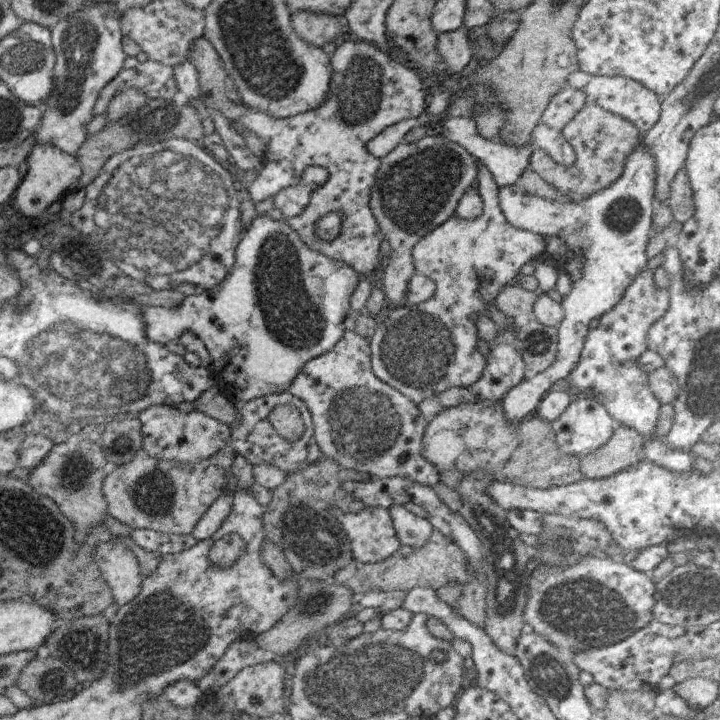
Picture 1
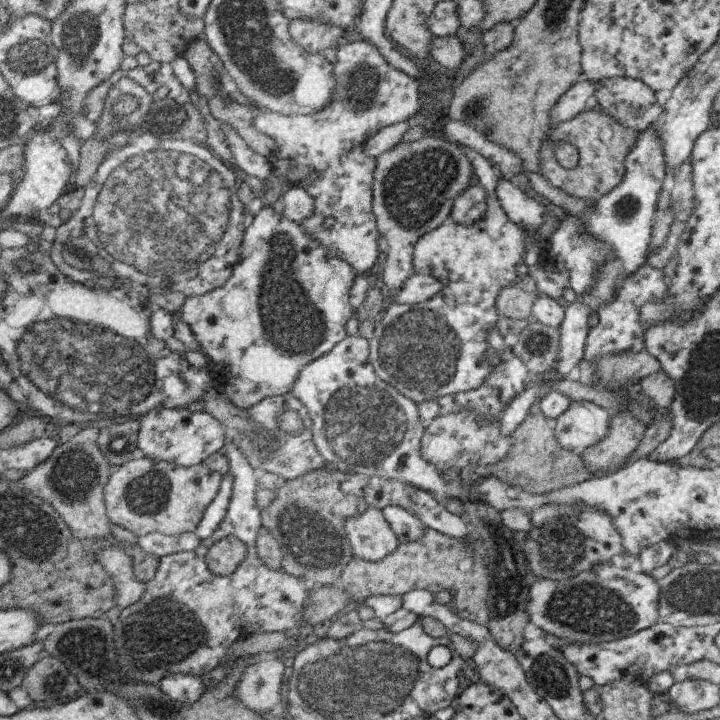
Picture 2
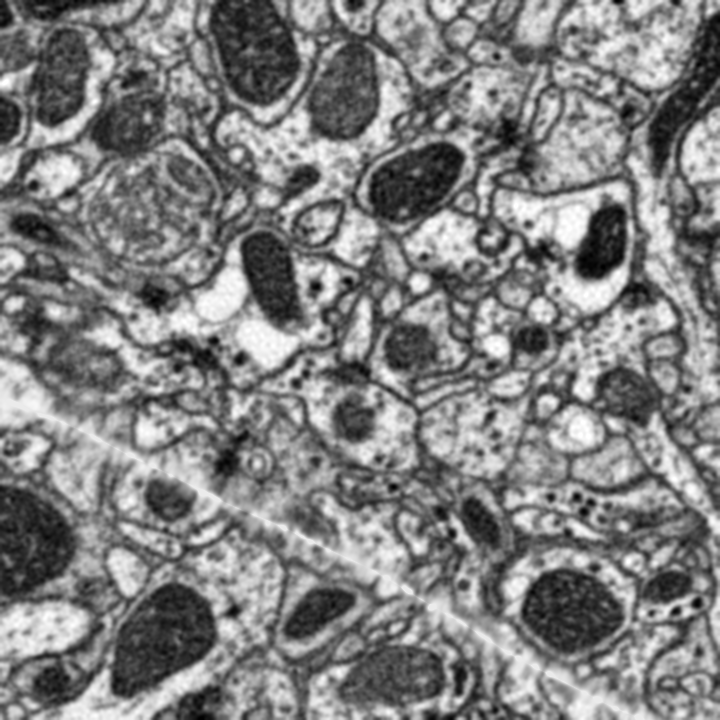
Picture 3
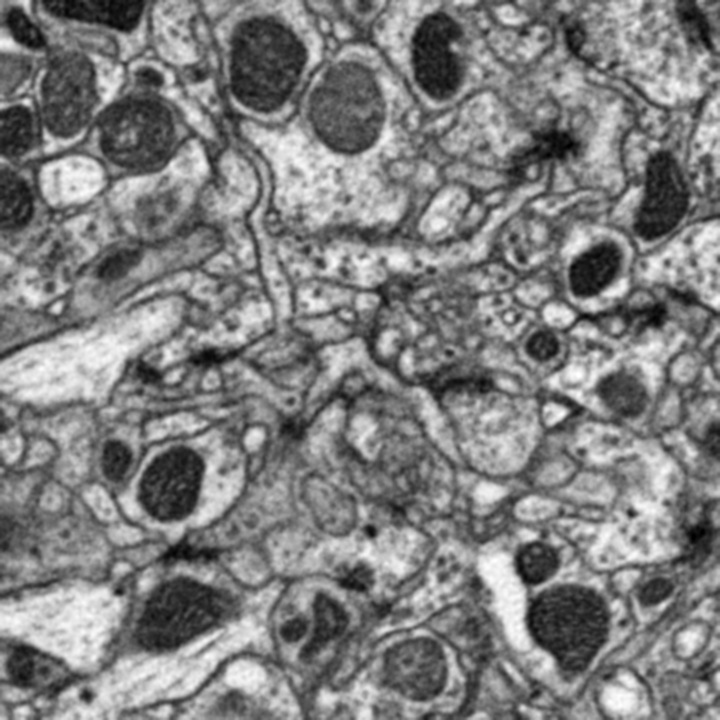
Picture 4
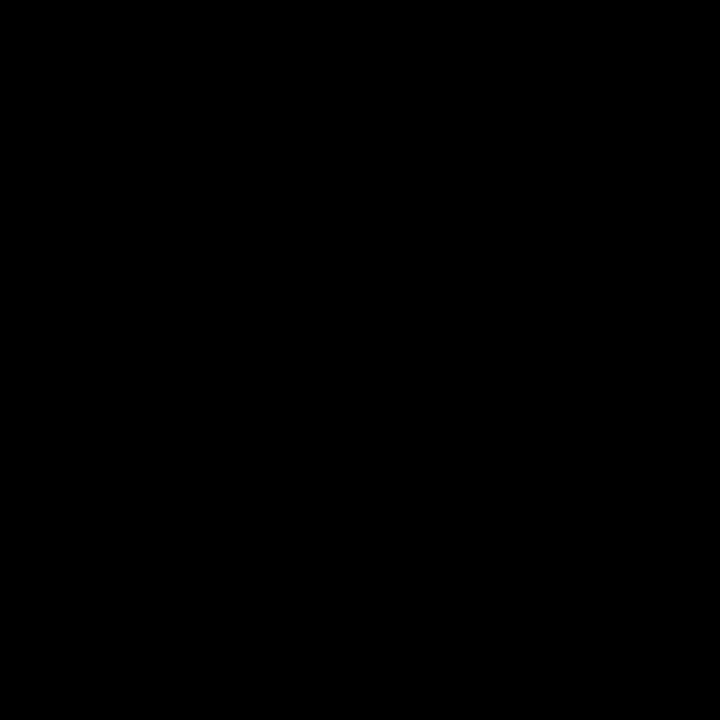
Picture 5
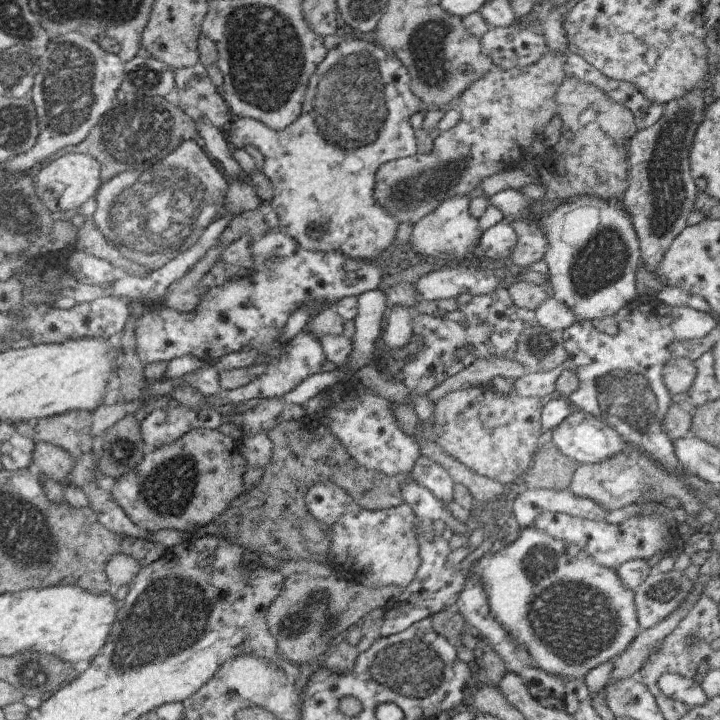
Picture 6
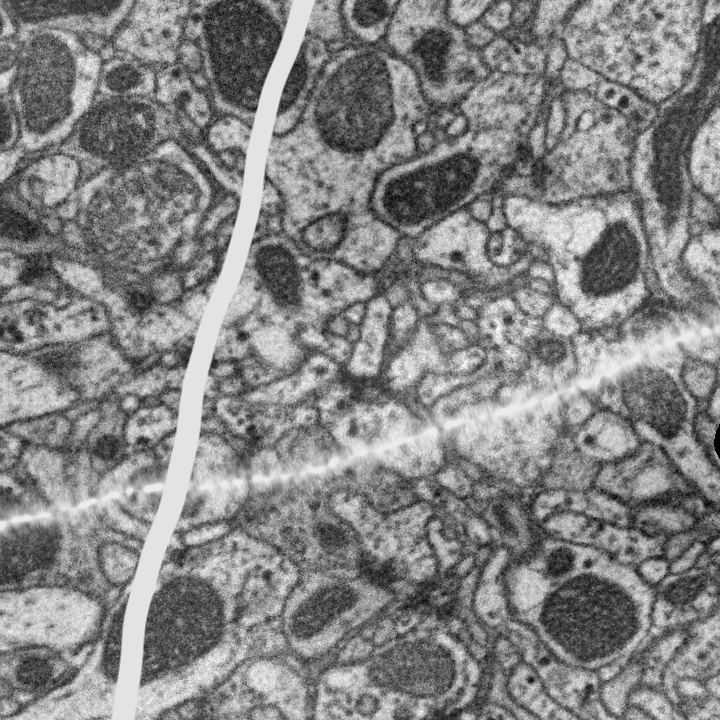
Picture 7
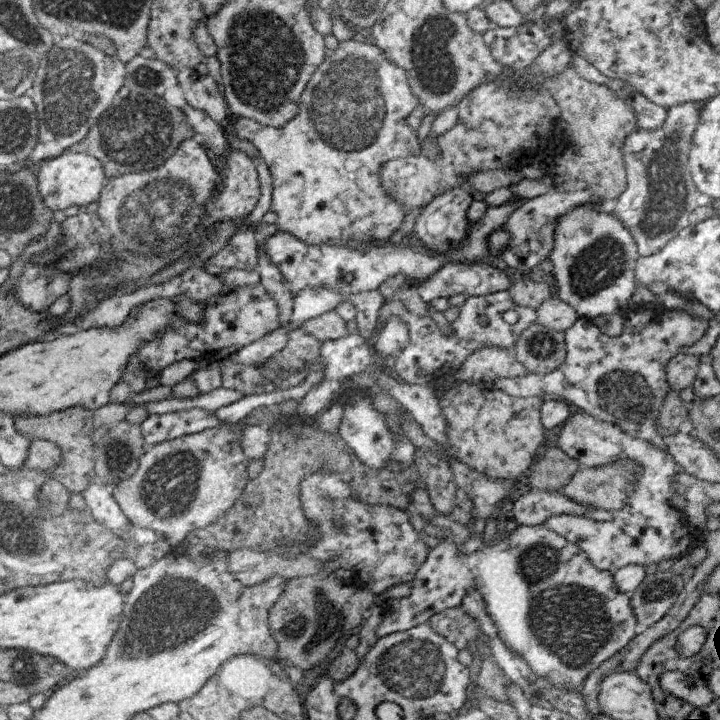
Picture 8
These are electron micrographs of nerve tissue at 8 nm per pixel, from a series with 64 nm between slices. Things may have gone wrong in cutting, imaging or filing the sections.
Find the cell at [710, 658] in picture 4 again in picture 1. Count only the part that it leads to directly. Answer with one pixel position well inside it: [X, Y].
[682, 672]

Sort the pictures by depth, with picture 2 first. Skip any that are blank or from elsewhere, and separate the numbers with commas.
2, 1, 3, 7, 6, 8, 4

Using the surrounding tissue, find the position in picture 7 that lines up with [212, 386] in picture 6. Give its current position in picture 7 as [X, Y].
[216, 391]

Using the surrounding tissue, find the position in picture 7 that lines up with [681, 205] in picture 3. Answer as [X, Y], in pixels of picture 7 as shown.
[693, 213]

